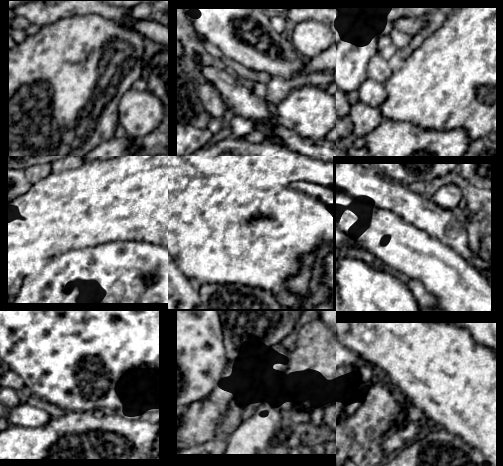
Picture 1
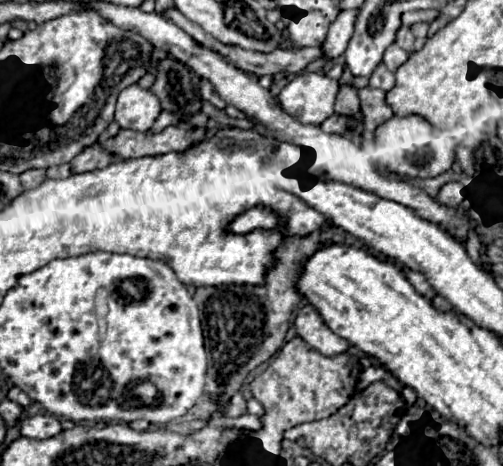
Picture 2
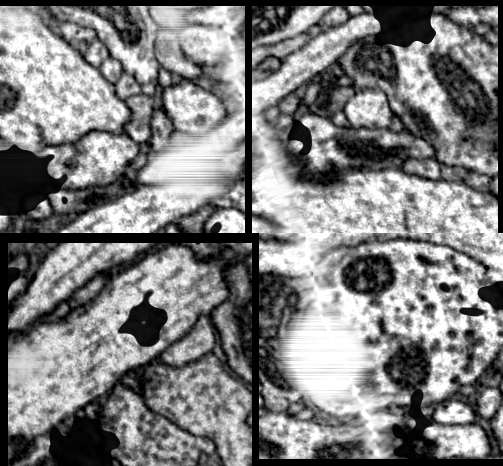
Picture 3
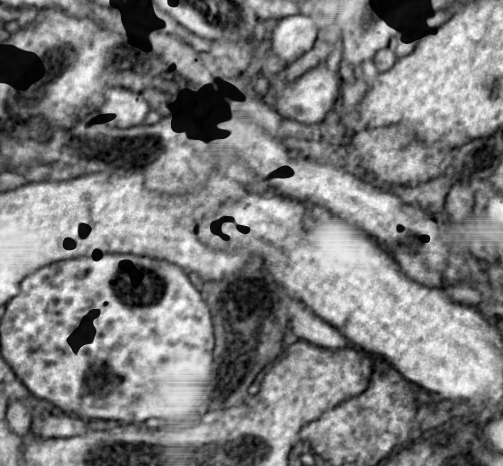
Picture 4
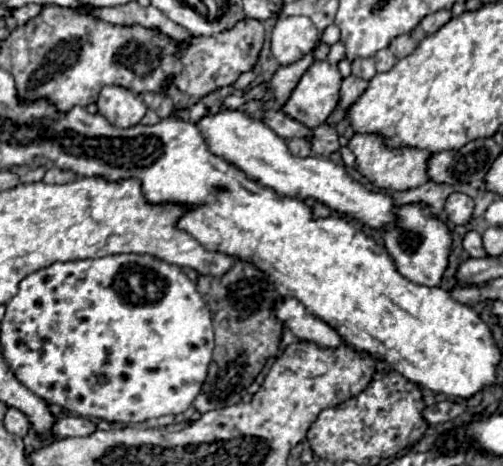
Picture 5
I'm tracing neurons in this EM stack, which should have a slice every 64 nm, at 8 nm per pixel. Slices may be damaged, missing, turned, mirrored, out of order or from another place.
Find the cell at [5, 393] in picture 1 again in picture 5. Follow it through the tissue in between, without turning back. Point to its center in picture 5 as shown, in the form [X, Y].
[16, 423]

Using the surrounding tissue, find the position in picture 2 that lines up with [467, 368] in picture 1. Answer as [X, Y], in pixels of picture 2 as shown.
[466, 358]

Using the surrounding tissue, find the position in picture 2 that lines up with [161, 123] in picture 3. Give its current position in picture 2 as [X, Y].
[344, 110]

